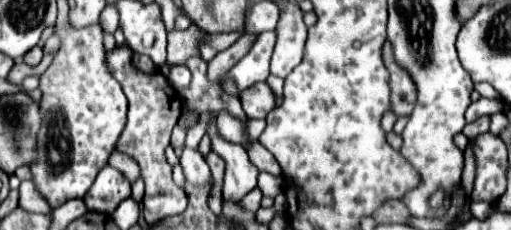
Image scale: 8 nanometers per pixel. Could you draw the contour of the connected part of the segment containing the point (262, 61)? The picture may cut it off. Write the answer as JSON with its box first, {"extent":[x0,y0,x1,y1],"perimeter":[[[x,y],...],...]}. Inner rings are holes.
{"extent":[224,31,274,91],"perimeter":[[[274,31],[260,33],[250,53],[242,57],[224,79],[234,79],[240,91],[258,81],[266,81],[270,75],[270,57],[274,51],[274,41]]]}

